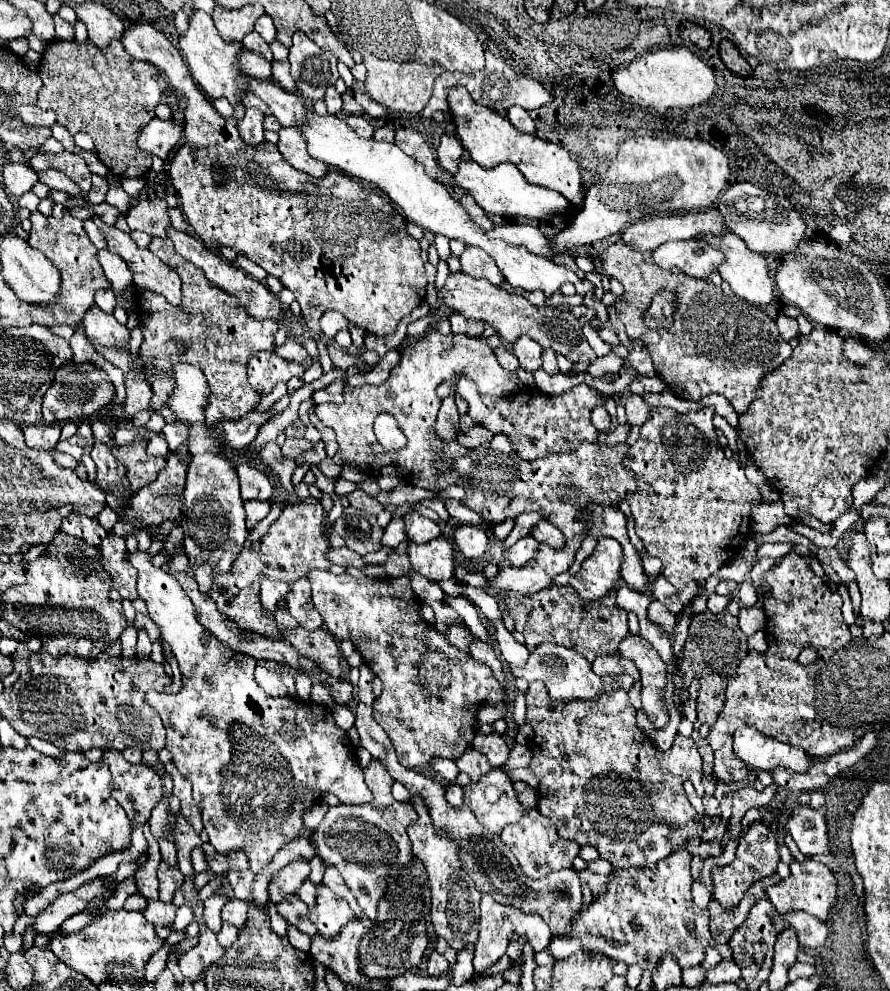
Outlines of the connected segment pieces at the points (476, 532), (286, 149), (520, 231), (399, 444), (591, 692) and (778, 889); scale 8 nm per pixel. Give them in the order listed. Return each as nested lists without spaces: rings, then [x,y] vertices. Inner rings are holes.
[[[455,525],[453,527],[455,545],[465,557],[479,557],[485,555],[489,547],[489,535],[481,527],[467,527],[467,525]]]
[[[281,129],[279,131],[279,143],[277,143],[281,155],[289,165],[295,169],[311,175],[311,177],[325,177],[329,173],[329,167],[317,159],[313,159],[307,153],[307,141],[301,137],[299,129]]]
[[[501,223],[493,231],[487,231],[489,237],[501,237],[509,243],[523,245],[535,255],[543,255],[547,259],[553,259],[555,253],[551,251],[547,237],[541,233],[539,227],[535,225],[517,225],[517,223]]]
[[[389,413],[377,415],[377,419],[375,419],[375,435],[377,435],[377,441],[381,443],[381,447],[385,451],[399,451],[407,443],[405,433],[399,429],[395,417],[389,415]]]
[[[543,641],[541,645],[537,645],[537,649],[533,649],[529,653],[529,659],[523,667],[513,667],[511,665],[511,673],[515,677],[527,679],[529,683],[533,683],[533,681],[545,683],[549,695],[557,701],[575,701],[575,699],[589,701],[589,699],[597,699],[601,693],[610,692],[613,688],[629,691],[635,683],[635,680],[627,674],[611,674],[603,679],[603,677],[593,673],[591,663],[581,653],[575,653],[573,649],[567,649],[567,647],[551,643],[551,641]]]
[[[793,861],[789,865],[791,869],[791,875],[771,887],[767,887],[767,897],[769,901],[773,903],[773,907],[779,911],[779,913],[789,913],[789,911],[805,911],[805,913],[811,913],[815,915],[819,921],[825,921],[827,915],[829,915],[829,909],[833,907],[835,903],[835,897],[837,897],[837,877],[823,865],[823,863],[817,863],[817,861]]]

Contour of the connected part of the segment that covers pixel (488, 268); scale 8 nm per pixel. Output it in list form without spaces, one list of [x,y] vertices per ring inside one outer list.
[[[465,247],[465,251],[461,253],[461,271],[469,273],[471,277],[483,277],[493,285],[503,283],[503,277],[497,265],[493,265],[493,259],[477,247]]]

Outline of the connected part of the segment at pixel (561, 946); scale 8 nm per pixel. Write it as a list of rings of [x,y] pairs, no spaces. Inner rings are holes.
[[[675,849],[669,857],[661,859],[655,869],[613,869],[611,879],[607,883],[607,891],[601,893],[591,905],[587,905],[577,917],[573,927],[573,937],[553,937],[549,951],[555,959],[565,959],[577,951],[593,951],[601,953],[613,961],[623,961],[627,965],[641,965],[643,969],[655,971],[663,953],[673,953],[683,969],[697,967],[705,953],[705,945],[709,945],[709,911],[695,907],[691,897],[691,873],[689,873],[691,853],[685,849]]]

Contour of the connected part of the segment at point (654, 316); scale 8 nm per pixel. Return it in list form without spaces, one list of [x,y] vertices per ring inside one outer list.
[[[659,291],[659,295],[653,297],[649,309],[643,313],[645,315],[645,325],[649,329],[669,329],[673,325],[673,307],[675,307],[677,295],[671,291]]]

